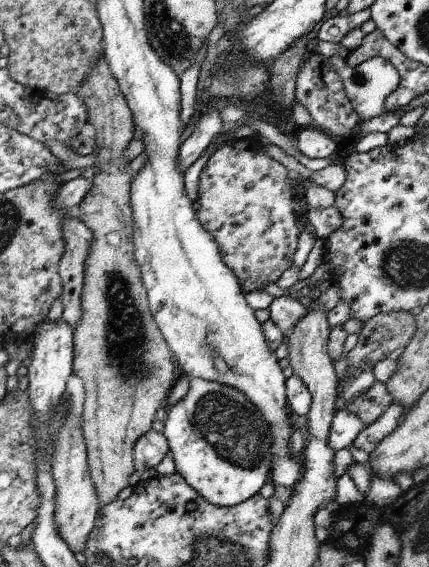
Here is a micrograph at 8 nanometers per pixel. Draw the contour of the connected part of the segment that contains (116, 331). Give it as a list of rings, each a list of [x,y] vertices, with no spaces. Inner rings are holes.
[[[104,53],[100,55],[96,67],[80,85],[77,94],[87,106],[87,121],[96,129],[94,140],[94,167],[100,172],[92,177],[92,187],[84,199],[75,208],[77,216],[95,233],[87,259],[86,286],[83,288],[83,319],[76,325],[75,331],[75,369],[74,373],[82,379],[85,389],[83,404],[82,430],[87,444],[87,460],[92,481],[95,482],[99,509],[118,499],[118,493],[134,484],[136,478],[133,447],[152,429],[156,411],[166,406],[168,393],[178,377],[178,369],[173,354],[156,325],[150,311],[144,281],[140,267],[134,259],[134,221],[130,205],[130,188],[132,175],[126,172],[130,160],[124,157],[124,151],[134,139],[134,115],[124,93],[120,91],[119,82],[112,75]]]

